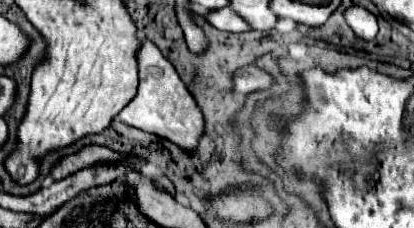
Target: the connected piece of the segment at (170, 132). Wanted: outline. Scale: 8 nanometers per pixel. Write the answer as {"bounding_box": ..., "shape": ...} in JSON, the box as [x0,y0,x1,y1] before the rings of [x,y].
{"bounding_box":[119,37,203,149],"shape":[[[145,37],[141,39],[141,49],[137,51],[137,67],[139,67],[137,97],[133,97],[133,101],[129,101],[125,109],[121,109],[119,119],[127,125],[165,137],[177,143],[181,149],[195,149],[197,137],[203,135],[203,113],[197,107],[191,93],[187,91],[185,83],[179,79],[175,67],[161,55],[157,45]]]}

